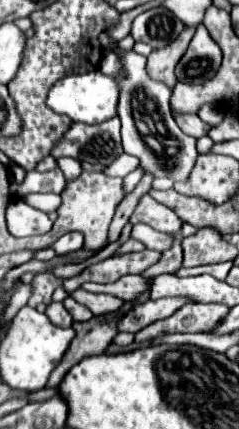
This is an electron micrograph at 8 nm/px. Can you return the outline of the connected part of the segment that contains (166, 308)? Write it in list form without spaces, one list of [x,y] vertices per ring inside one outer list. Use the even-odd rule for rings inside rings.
[[[167,297],[167,299],[147,299],[143,303],[133,305],[129,311],[123,313],[123,317],[117,321],[117,331],[127,331],[127,333],[137,333],[143,327],[171,317],[177,309],[183,305],[191,303],[187,297]]]

